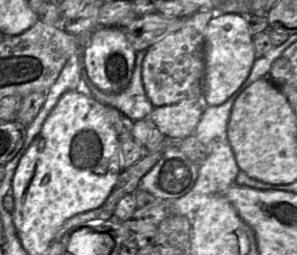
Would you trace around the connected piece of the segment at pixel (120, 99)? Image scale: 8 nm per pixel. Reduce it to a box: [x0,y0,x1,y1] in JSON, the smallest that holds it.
[82,50,153,121]

